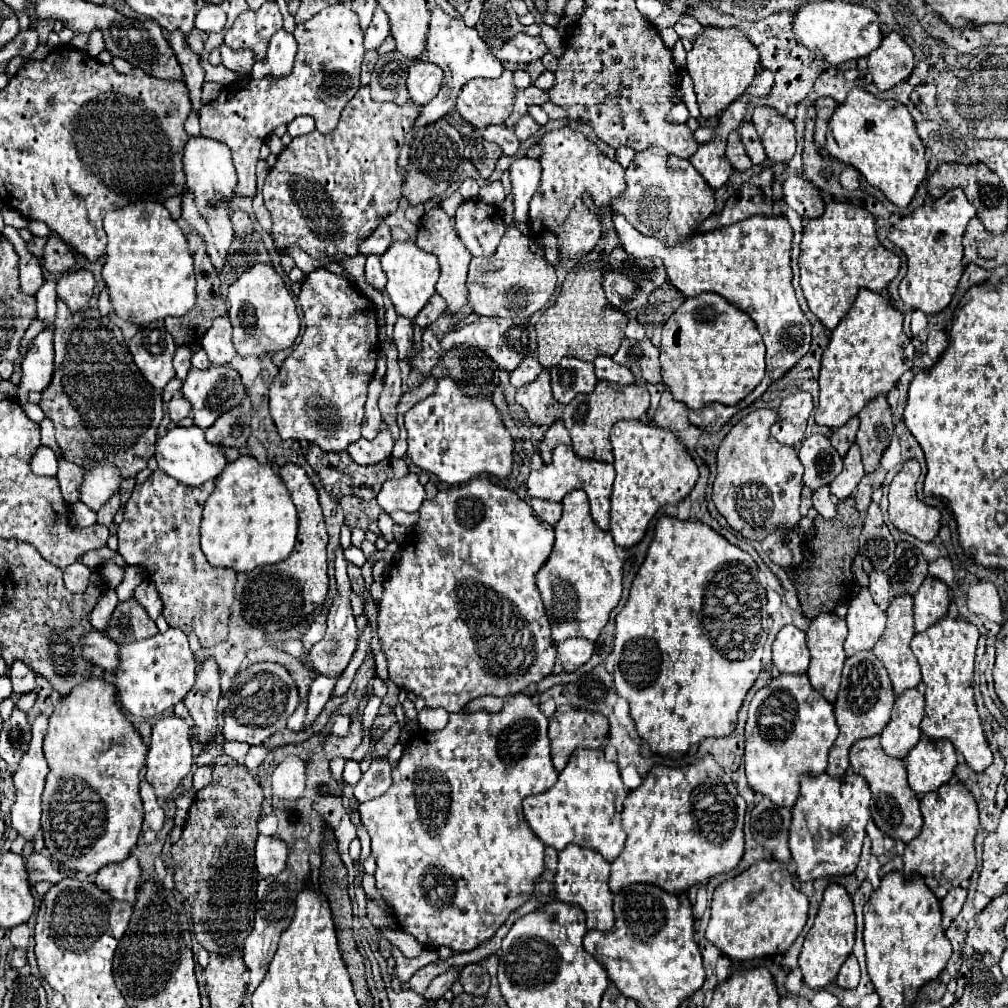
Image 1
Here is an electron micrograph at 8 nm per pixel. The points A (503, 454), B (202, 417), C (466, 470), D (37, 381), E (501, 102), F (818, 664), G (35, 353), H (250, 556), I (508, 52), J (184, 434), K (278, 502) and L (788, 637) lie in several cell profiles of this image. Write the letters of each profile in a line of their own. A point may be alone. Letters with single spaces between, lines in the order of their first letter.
A C
B
D G
E
F
H K
I
J
L

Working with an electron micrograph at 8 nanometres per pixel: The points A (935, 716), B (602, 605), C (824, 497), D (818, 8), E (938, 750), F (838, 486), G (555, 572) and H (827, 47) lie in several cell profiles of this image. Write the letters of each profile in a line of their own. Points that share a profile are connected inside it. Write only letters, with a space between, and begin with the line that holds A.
A
B G
C
D H
E
F

